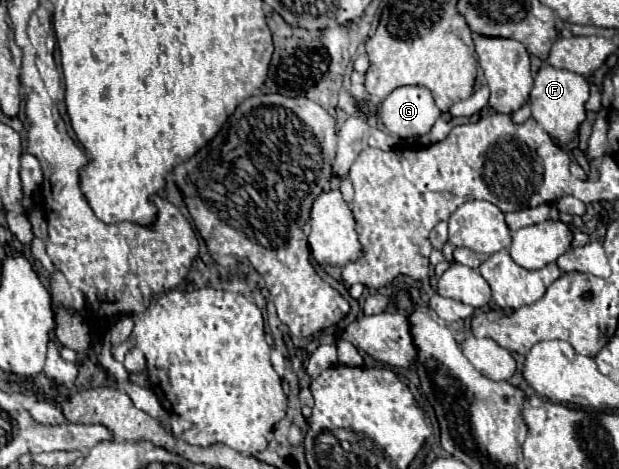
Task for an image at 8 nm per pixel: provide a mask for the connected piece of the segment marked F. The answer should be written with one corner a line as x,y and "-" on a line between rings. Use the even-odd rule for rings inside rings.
542,65
538,69
538,73
534,75
534,89
530,93
532,117
554,139
558,139
560,143
570,143
578,133
578,125
586,117
584,103
586,103
588,95
590,95
590,87
582,75
566,71
566,69

